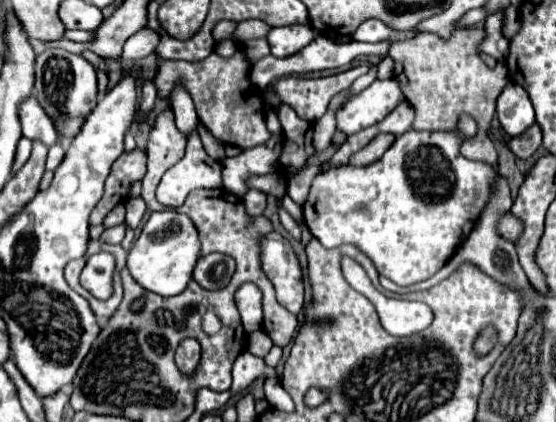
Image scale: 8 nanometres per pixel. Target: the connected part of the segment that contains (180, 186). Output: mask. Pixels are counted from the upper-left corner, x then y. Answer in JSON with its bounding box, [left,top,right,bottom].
[156,131,222,209]

